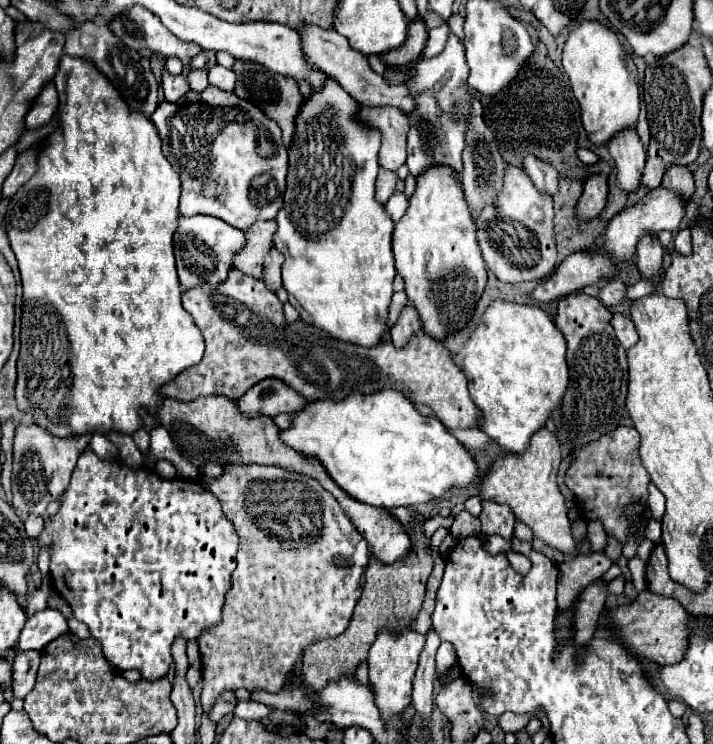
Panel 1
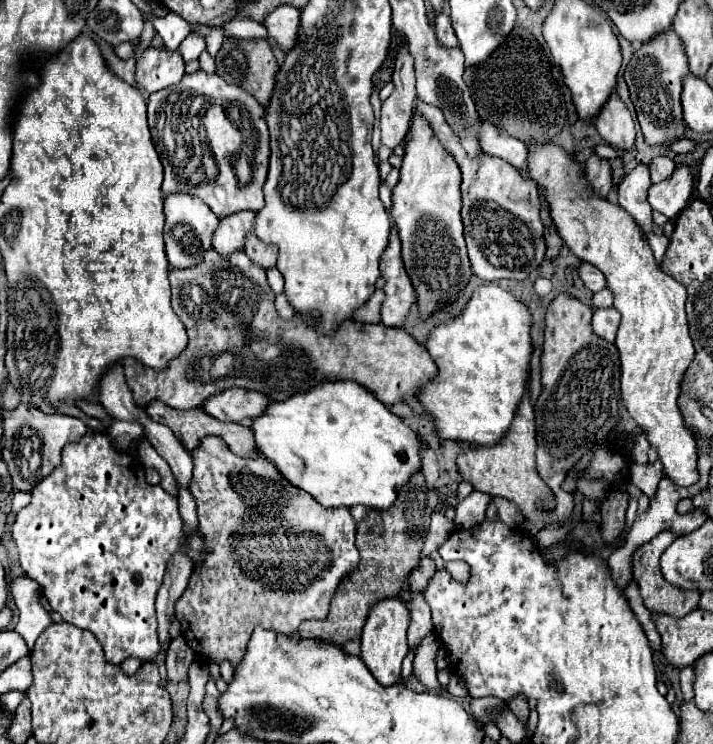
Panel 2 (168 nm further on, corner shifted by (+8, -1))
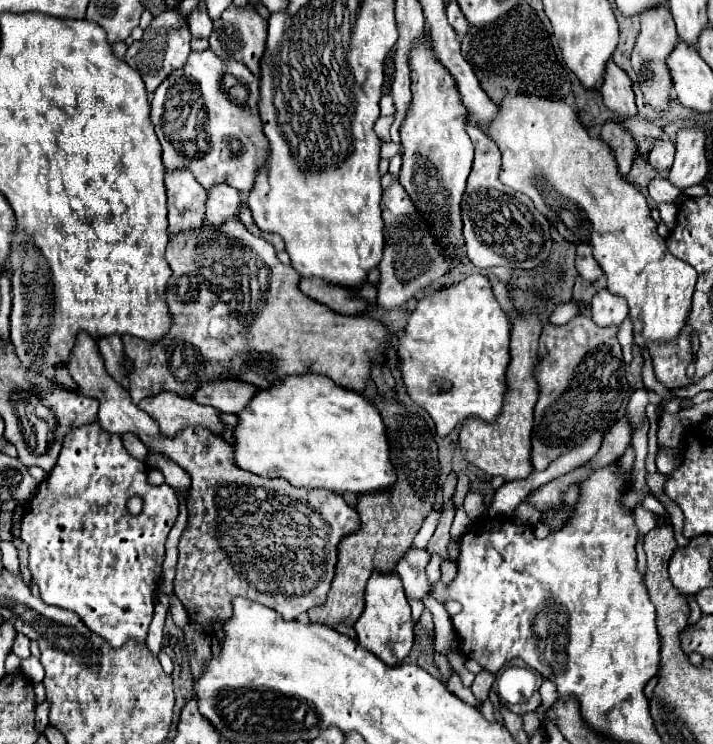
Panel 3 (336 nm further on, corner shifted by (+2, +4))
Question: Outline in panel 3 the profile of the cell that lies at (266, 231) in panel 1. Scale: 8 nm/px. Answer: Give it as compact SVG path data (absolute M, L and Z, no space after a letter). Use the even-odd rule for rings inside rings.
M217 184L207 194L209 194L209 200L207 200L205 218L211 226L223 226L227 218L237 218L239 206L245 204L241 192L227 184Z

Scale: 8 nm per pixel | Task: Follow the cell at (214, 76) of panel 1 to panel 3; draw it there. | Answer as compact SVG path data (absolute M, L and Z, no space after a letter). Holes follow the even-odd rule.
M193 10L191 12L191 22L189 22L189 30L193 38L209 38L211 36L211 20L207 16L205 10Z

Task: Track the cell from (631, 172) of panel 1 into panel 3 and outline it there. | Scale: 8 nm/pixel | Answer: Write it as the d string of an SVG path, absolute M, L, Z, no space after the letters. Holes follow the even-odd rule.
M613 60L607 64L601 94L603 94L605 106L611 112L615 112L619 116L619 120L637 116L637 106L635 106L635 94L631 90L631 80Z

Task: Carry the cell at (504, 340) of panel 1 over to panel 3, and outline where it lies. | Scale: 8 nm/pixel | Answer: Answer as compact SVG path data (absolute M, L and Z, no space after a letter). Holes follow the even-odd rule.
M473 274L453 284L441 292L427 294L419 300L413 310L405 332L399 338L399 358L401 376L407 386L409 396L423 406L435 422L439 436L449 436L465 418L481 418L485 422L495 422L501 414L507 380L505 372L511 362L511 320L507 312L499 306L491 282L483 274Z

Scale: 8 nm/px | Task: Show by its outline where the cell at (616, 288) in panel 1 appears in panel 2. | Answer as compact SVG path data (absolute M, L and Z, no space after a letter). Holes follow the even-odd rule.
M581 263L581 265L577 267L577 273L579 273L583 285L589 287L593 293L595 293L595 291L601 291L601 289L605 287L605 277L603 277L603 273L601 273L597 267L593 267L593 265L589 265L589 263Z

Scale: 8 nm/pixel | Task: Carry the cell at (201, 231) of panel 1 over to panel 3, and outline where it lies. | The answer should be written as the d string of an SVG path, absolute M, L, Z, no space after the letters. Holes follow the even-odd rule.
M187 170L165 174L167 210L169 210L169 236L175 238L183 232L201 230L205 222L207 190Z

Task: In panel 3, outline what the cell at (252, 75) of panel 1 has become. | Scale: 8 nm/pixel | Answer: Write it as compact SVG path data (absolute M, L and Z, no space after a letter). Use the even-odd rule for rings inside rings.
M231 4L221 14L221 18L213 22L213 34L209 38L209 48L219 58L231 58L231 60L243 62L245 66L249 66L251 74L255 74L259 78L259 62L263 58L263 50L267 48L267 22L249 6L239 10Z

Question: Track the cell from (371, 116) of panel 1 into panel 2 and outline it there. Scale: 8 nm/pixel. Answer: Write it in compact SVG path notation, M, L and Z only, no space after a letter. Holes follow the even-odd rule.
M403 37L397 47L392 81L395 84L395 90L383 103L383 109L381 109L381 143L387 147L397 147L405 139L409 131L409 119L413 115L413 107L417 99L413 57Z

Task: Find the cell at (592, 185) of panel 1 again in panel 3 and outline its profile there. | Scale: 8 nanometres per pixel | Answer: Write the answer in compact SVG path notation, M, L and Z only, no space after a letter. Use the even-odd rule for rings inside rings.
M617 122L603 124L599 138L605 144L609 144L609 148L615 154L615 160L617 160L617 166L619 166L619 174L625 176L629 172L629 168L631 168L633 158L635 158L635 140Z

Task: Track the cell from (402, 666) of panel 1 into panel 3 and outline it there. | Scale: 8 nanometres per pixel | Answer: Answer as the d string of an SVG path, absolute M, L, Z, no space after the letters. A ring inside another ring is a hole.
M373 574L367 582L365 590L365 610L361 618L355 624L357 642L373 652L379 660L383 660L387 666L397 666L403 662L403 658L409 654L413 646L413 622L411 622L411 606L407 602L403 584L399 576L393 574Z

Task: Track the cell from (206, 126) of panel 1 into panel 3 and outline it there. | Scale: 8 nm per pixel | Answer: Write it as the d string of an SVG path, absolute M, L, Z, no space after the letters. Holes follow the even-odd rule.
M211 50L191 52L185 68L175 70L155 90L151 102L151 120L163 148L163 166L167 172L185 168L205 190L225 182L241 192L251 192L251 186L255 184L255 170L263 166L263 158L267 156L267 138L263 138L263 128L259 122L259 78L255 78L247 66L235 60L221 60ZM231 138L241 142L243 150L239 154L231 152Z

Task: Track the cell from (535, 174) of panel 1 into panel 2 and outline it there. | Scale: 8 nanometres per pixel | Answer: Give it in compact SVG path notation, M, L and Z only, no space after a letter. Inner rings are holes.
M489 121L479 123L479 143L485 153L511 163L517 169L525 169L525 159L527 159L525 143L521 143L519 139L513 139L493 123Z

